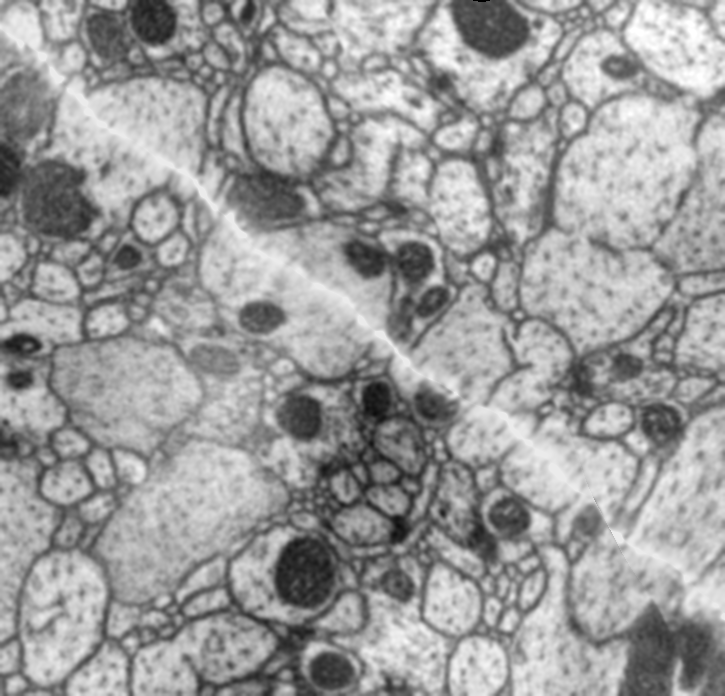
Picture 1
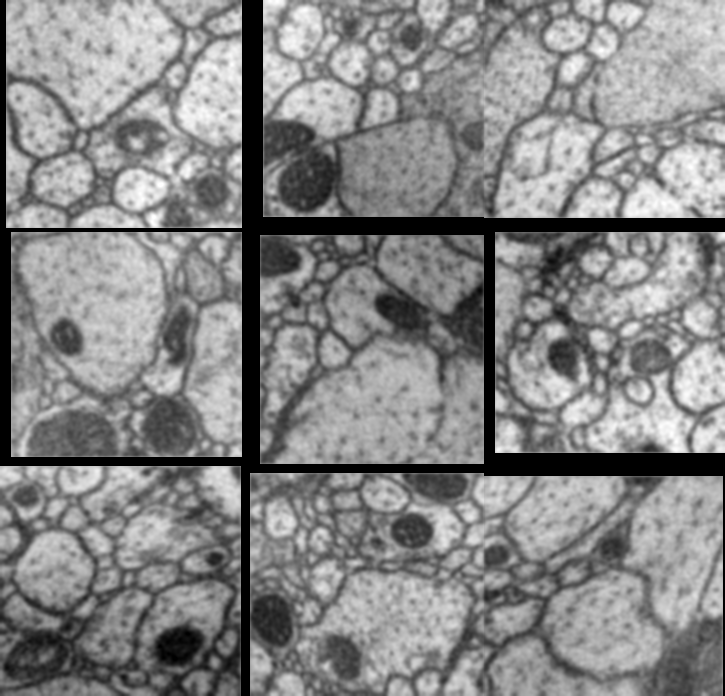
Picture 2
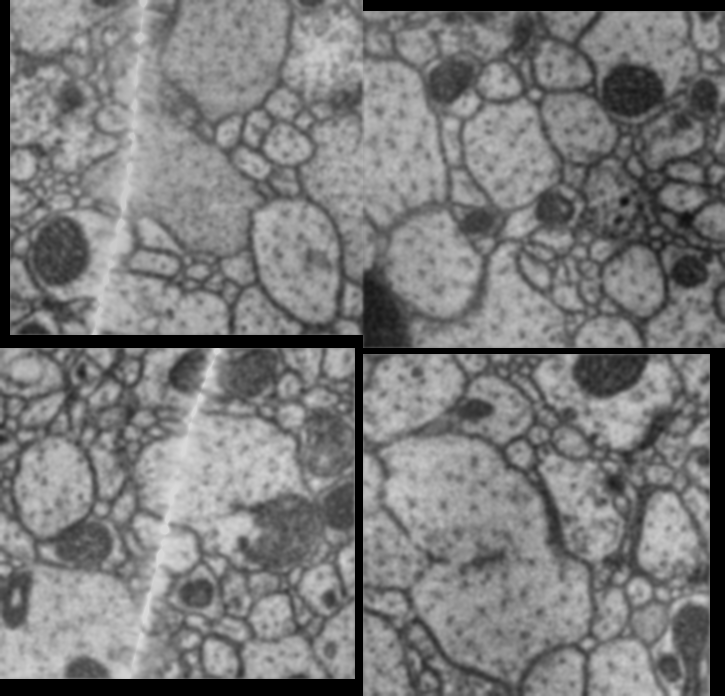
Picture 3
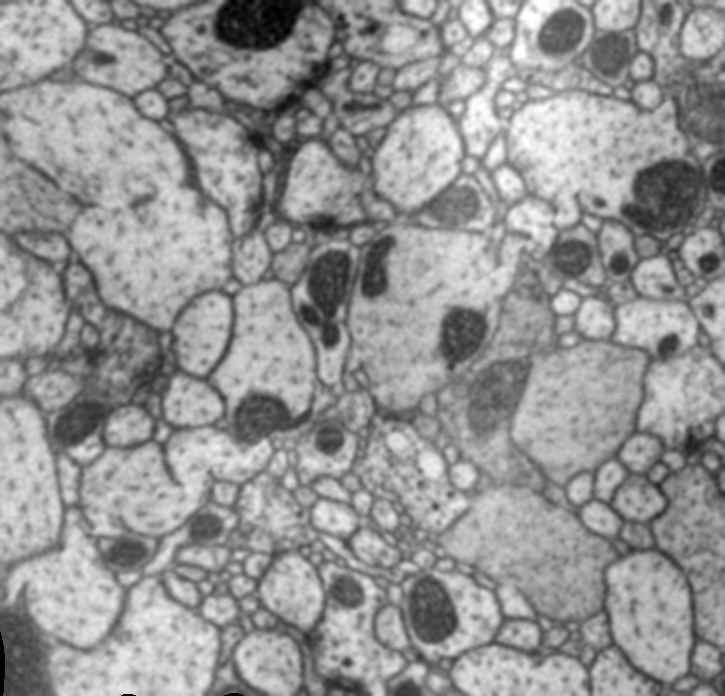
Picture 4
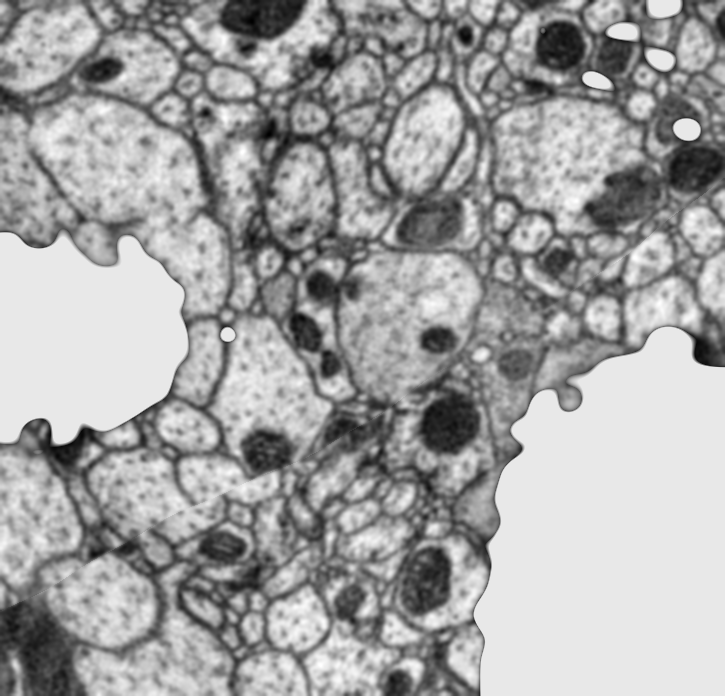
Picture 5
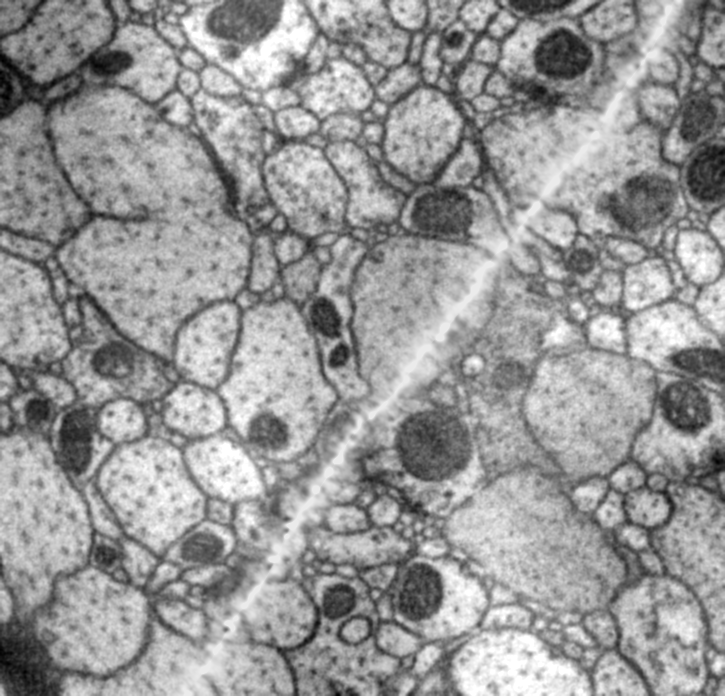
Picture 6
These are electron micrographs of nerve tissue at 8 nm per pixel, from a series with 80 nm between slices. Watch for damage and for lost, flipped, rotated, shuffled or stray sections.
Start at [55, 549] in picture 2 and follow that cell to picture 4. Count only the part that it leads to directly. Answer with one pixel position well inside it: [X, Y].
[419, 160]

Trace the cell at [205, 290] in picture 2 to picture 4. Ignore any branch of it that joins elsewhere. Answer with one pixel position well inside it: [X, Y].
[289, 265]

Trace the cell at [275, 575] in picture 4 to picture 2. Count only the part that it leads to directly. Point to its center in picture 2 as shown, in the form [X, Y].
[704, 378]

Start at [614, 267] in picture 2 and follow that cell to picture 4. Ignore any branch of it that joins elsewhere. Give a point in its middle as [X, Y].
[336, 520]

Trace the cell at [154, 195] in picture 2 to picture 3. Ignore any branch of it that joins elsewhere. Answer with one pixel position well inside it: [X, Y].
[500, 81]

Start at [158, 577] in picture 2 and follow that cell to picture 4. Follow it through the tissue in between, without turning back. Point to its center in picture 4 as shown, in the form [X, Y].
[363, 113]

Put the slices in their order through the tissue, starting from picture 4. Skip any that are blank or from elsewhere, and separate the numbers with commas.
4, 3, 1, 5, 6, 2

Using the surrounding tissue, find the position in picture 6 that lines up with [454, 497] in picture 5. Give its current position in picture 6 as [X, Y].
[439, 520]

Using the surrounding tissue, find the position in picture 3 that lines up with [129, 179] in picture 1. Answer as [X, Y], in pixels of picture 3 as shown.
[207, 517]

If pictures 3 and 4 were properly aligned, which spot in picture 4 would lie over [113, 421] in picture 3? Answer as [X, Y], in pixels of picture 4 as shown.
[486, 84]

